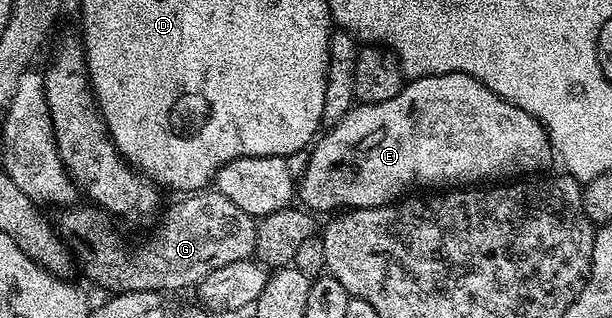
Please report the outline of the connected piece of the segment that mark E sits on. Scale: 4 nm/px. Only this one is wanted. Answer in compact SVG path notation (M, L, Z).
M466 73L413 79L405 82L404 88L390 97L390 101L353 106L340 123L327 128L315 140L310 152L309 165L298 179L298 199L312 213L336 213L353 207L384 207L415 192L412 191L415 187L452 189L457 185L532 177L540 173L535 171L542 170L554 159L548 134L533 115L498 97L498 93L486 89L482 81Z

